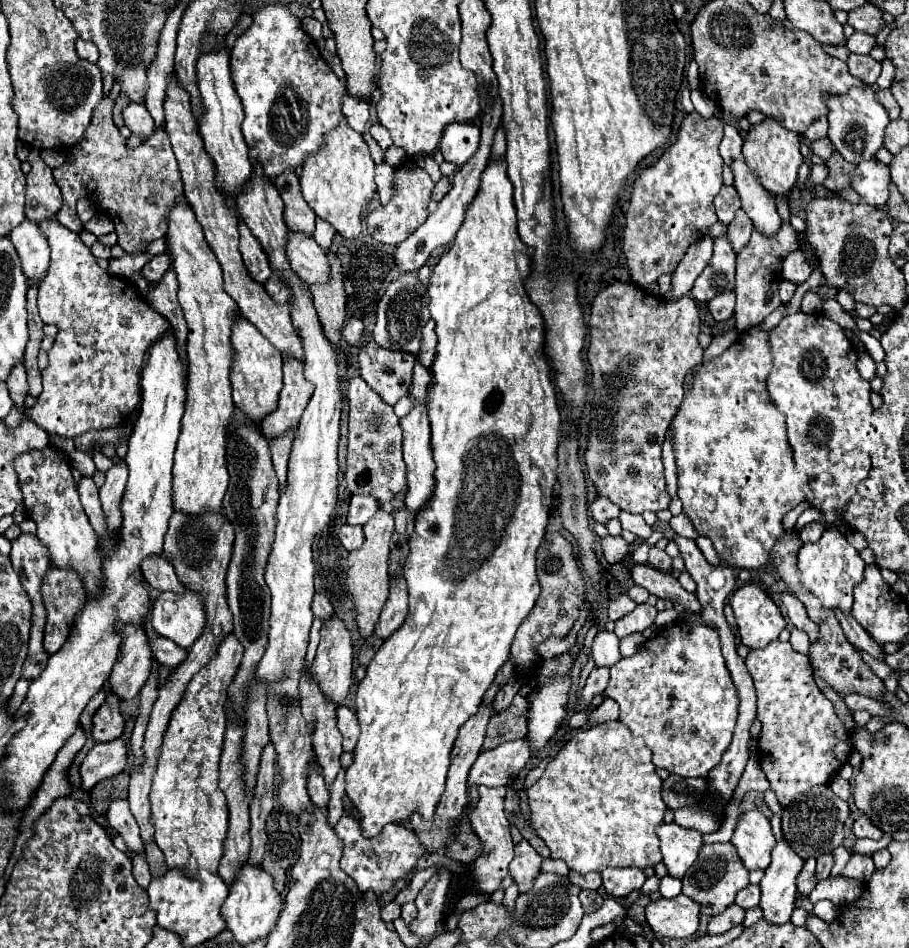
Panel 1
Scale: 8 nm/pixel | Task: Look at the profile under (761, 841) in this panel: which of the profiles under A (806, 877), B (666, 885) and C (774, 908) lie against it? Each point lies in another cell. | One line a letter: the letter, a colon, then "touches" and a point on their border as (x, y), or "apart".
A: apart
B: apart
C: touches (770, 857)

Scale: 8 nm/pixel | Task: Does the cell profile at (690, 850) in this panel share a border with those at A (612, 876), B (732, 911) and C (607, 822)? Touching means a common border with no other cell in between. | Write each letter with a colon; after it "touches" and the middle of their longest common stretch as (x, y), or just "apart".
A: apart
B: apart
C: touches (659, 841)

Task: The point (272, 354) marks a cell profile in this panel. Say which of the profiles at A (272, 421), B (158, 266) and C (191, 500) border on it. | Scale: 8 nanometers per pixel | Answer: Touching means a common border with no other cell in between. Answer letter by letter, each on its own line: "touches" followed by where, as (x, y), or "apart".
A: touches (279, 392)
B: apart
C: touches (232, 360)

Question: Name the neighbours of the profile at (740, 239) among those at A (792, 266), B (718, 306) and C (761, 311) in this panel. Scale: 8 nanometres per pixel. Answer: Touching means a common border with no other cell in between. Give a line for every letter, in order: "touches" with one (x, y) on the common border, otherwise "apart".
A: apart
B: apart
C: touches (747, 241)

